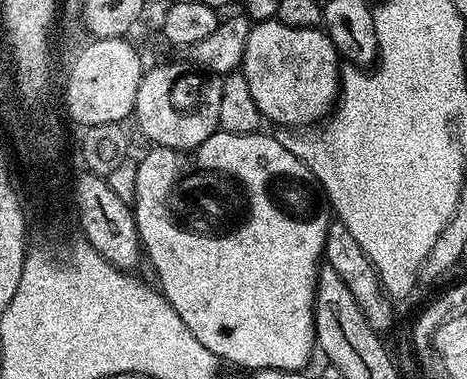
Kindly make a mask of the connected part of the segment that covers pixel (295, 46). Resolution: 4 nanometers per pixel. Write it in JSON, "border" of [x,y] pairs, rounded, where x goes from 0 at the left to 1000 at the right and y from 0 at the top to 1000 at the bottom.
{"border":[[[595,53],[548,58],[518,103],[525,148],[516,190],[533,211],[533,245],[574,325],[591,322],[597,338],[655,338],[692,319],[709,298],[726,253],[730,150],[690,77],[619,74]]]}

